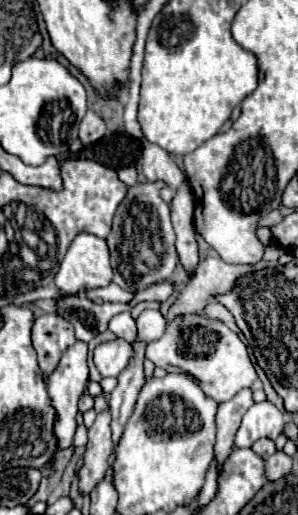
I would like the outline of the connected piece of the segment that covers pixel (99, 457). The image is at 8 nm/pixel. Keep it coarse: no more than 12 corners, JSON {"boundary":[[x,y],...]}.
{"boundary":[[111,412],[97,414],[79,472],[89,494],[105,476],[111,452]]}

